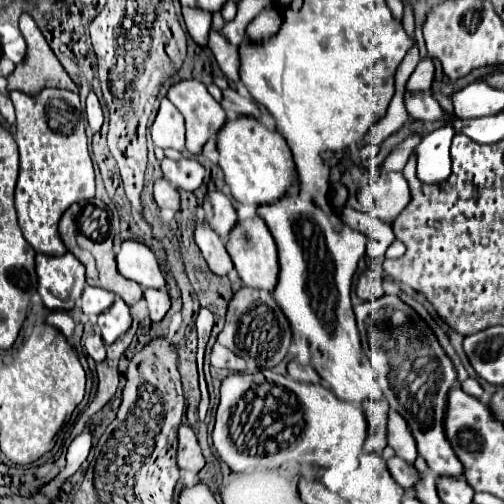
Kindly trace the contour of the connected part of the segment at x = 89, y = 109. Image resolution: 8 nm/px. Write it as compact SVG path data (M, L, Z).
M90 93L88 99L86 99L86 115L88 115L88 125L94 133L100 131L102 127L102 107L100 107L100 101L96 97L96 93Z

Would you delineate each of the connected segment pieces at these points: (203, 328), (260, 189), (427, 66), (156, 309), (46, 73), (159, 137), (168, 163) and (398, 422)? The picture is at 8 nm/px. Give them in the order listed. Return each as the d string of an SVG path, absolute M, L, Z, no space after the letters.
M200 307L198 317L196 317L196 331L198 331L198 371L200 371L200 377L204 377L204 371L202 371L204 349L206 349L206 343L208 343L210 333L212 333L212 325L214 325L212 313L208 309Z
M238 117L224 123L218 133L218 153L218 165L224 171L226 185L238 203L262 207L298 191L298 171L284 137L278 131L266 129L252 117Z
M427 55L420 60L416 71L410 75L410 79L408 79L408 83L406 83L406 89L410 89L410 91L422 91L422 89L430 87L432 81L434 81L434 71L433 60Z
M146 289L144 291L144 299L148 303L148 311L150 311L150 319L152 323L158 323L164 319L164 315L170 309L170 297L164 289Z
M28 13L20 15L20 33L26 41L26 57L22 63L16 65L16 69L8 75L8 89L10 91L22 91L26 95L36 95L40 93L44 87L60 87L60 89L68 89L78 93L76 83L68 77L68 73L64 71L64 67L60 65L60 61L56 59L54 51L50 49L50 45L46 43L44 35L40 33L40 29L36 27L34 19Z
M162 99L160 111L150 131L156 147L184 151L184 119L168 99Z
M186 157L178 161L164 159L162 173L174 187L186 189L186 191L198 189L204 181L204 167L196 159L186 159Z
M390 409L388 413L388 445L394 449L397 456L402 457L408 463L414 463L416 459L416 441L408 429L408 423L400 413Z

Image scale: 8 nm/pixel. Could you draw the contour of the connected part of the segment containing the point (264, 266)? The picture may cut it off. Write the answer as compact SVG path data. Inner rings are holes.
M256 217L256 219L238 221L238 225L230 231L226 249L232 257L232 263L234 263L236 271L240 273L240 279L244 285L264 289L264 291L274 291L274 287L278 283L280 265L278 265L278 255L276 255L276 243L274 243L272 233L270 233L268 225L264 223L264 219Z

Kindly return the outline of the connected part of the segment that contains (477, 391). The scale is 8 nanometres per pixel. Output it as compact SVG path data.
M468 378L461 383L462 389L477 398L481 398L484 394L484 389L476 379Z

